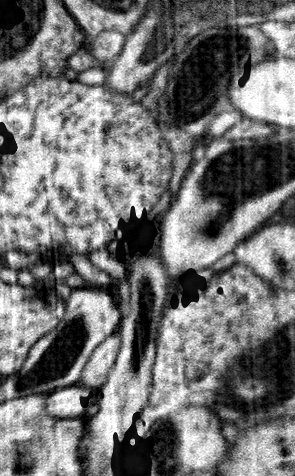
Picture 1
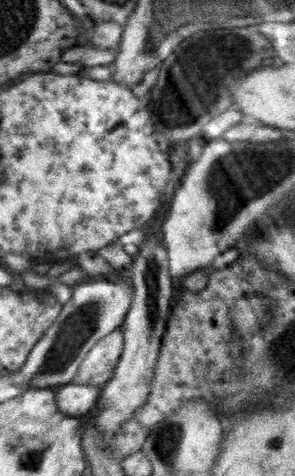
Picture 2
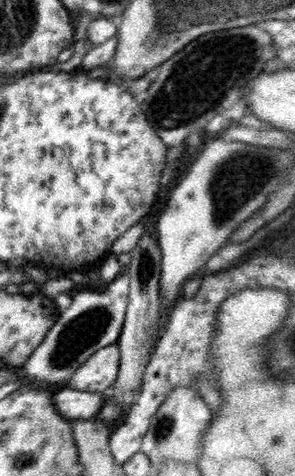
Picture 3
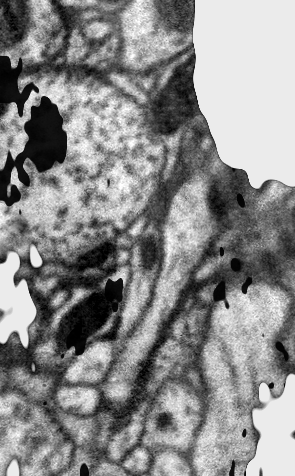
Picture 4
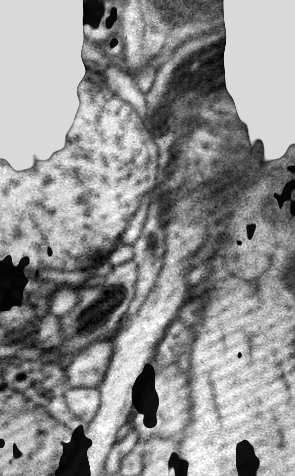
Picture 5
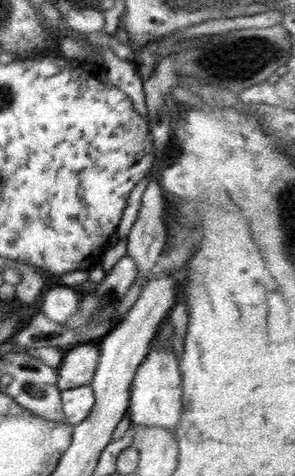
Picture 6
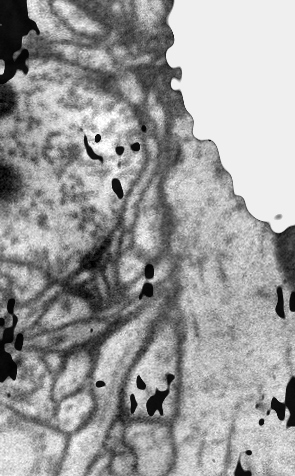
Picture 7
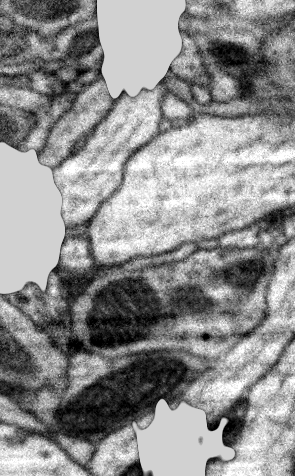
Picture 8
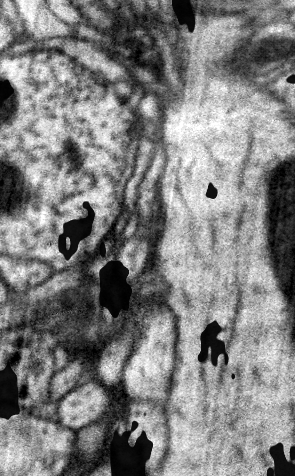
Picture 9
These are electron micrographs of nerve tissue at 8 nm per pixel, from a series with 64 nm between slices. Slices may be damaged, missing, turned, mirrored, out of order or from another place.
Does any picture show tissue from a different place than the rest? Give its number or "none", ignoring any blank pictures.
8

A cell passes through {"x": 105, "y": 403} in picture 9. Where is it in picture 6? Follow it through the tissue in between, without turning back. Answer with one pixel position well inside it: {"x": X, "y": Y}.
{"x": 76, "y": 403}

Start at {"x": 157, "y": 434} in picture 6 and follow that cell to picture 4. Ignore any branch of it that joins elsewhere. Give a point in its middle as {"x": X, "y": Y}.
{"x": 169, "y": 468}

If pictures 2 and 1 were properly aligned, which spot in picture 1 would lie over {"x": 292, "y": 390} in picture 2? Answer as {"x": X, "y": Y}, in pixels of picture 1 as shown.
{"x": 294, "y": 390}

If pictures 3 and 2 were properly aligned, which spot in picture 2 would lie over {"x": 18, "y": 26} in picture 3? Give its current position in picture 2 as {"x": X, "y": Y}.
{"x": 14, "y": 25}

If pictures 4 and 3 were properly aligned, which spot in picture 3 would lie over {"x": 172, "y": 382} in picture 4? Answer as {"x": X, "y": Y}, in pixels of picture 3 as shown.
{"x": 170, "y": 381}

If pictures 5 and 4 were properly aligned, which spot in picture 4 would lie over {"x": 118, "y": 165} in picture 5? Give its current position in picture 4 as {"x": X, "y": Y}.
{"x": 119, "y": 161}

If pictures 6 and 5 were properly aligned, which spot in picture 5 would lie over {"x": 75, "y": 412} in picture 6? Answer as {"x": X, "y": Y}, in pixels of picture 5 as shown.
{"x": 79, "y": 413}

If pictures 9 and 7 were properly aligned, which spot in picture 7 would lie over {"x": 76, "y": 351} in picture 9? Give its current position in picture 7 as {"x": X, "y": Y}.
{"x": 73, "y": 355}

